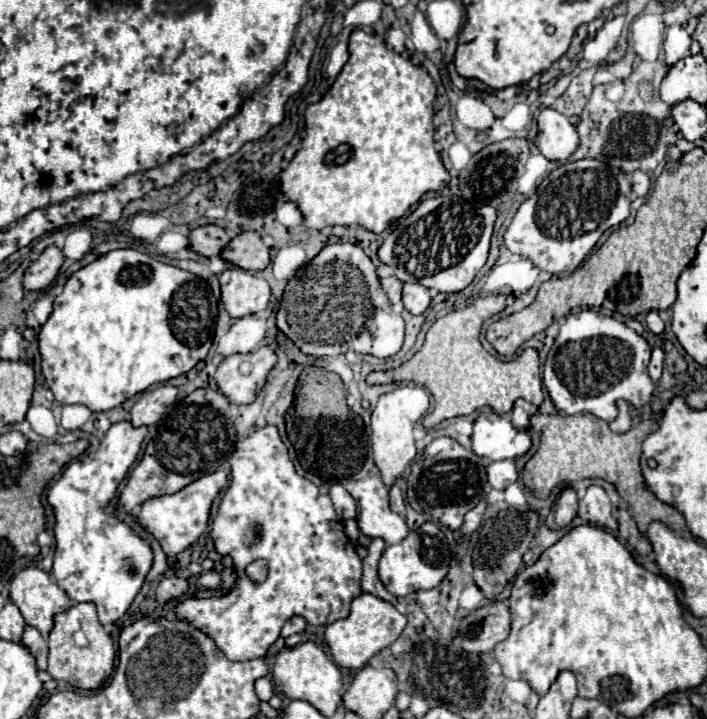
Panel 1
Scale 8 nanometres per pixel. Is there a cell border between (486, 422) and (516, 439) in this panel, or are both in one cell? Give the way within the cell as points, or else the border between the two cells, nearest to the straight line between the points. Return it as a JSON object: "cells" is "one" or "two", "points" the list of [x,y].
{"cells":"one","points":[[510,448]]}

